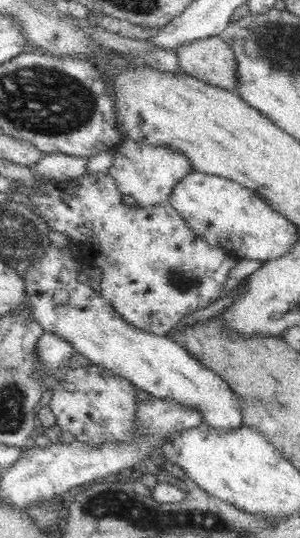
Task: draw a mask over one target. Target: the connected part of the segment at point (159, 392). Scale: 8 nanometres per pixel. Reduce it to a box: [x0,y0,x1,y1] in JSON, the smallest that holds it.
[24,245,243,430]

